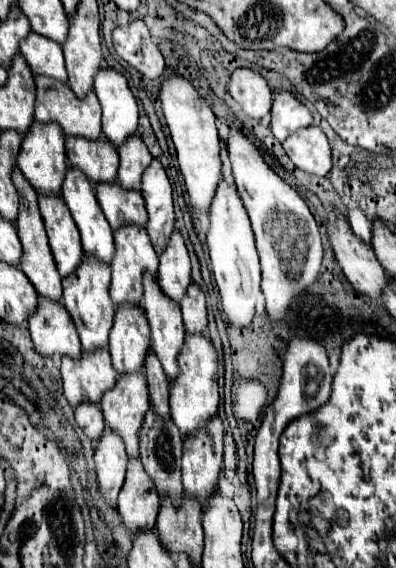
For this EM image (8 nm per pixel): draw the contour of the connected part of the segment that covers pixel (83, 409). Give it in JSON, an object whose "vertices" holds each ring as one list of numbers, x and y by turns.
{"vertices":[[78,405,76,409,76,423,88,433,88,437,92,441,98,441,100,433,104,431,104,417,102,417,102,411,98,405]]}

